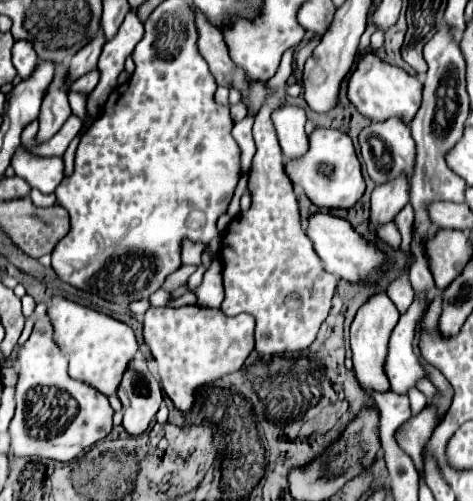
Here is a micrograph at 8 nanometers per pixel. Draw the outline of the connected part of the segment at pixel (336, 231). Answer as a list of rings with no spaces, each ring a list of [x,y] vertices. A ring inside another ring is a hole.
[[[310,213],[308,219],[304,221],[304,229],[306,229],[308,239],[314,243],[314,249],[318,253],[318,257],[322,259],[326,271],[338,275],[340,279],[348,279],[350,283],[356,283],[356,281],[376,281],[378,279],[376,269],[384,261],[382,251],[376,249],[376,245],[366,243],[352,229],[352,225],[346,219],[330,215],[330,213]]]

